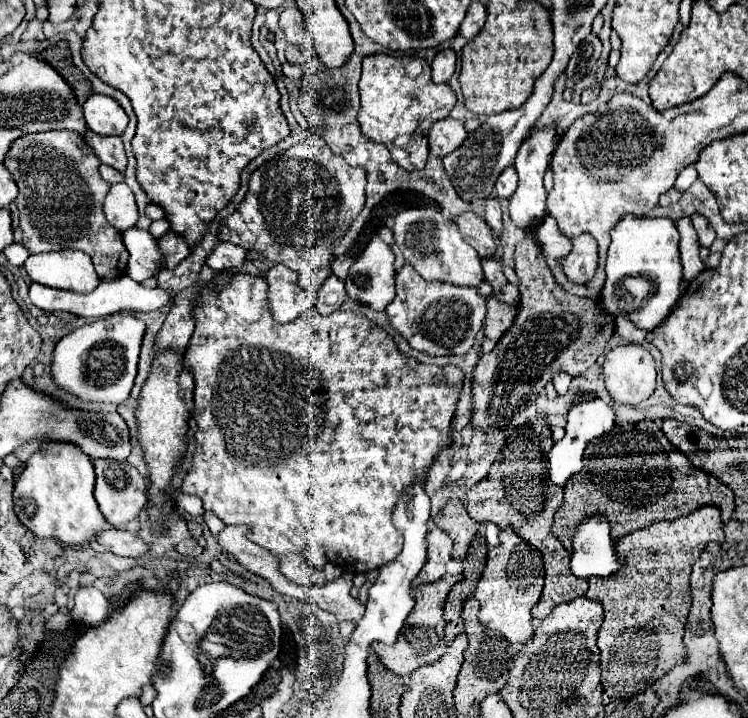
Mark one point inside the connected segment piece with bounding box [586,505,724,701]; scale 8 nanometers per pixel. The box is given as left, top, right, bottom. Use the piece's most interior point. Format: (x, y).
(643, 622)

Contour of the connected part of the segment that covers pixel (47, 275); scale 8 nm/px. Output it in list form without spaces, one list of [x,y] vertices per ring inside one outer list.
[[[52,251],[30,255],[24,263],[24,269],[34,283],[72,293],[92,293],[100,283],[92,259],[84,255],[84,251]]]

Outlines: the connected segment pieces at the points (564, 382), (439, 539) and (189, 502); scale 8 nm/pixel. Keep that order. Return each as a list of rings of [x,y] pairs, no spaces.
[[[558,371],[558,373],[554,375],[552,383],[554,383],[554,387],[556,387],[558,395],[564,395],[564,393],[568,391],[568,387],[570,387],[570,381],[572,381],[572,377],[570,377],[568,373],[562,373],[562,371]]]
[[[432,529],[426,537],[428,559],[424,569],[414,577],[412,585],[432,583],[446,573],[446,565],[452,559],[452,539],[442,529]]]
[[[180,493],[178,497],[176,497],[176,507],[182,507],[186,513],[190,513],[190,515],[202,515],[204,513],[204,507],[202,507],[202,501],[200,501],[200,497],[196,497],[196,495],[184,495],[184,493]]]

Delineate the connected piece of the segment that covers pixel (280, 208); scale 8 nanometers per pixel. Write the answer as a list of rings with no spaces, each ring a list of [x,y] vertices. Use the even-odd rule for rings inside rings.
[[[310,135],[252,173],[244,201],[220,227],[220,239],[264,253],[296,271],[306,291],[316,291],[330,275],[334,247],[364,207],[364,189],[364,169],[350,167],[330,153],[322,137]]]

